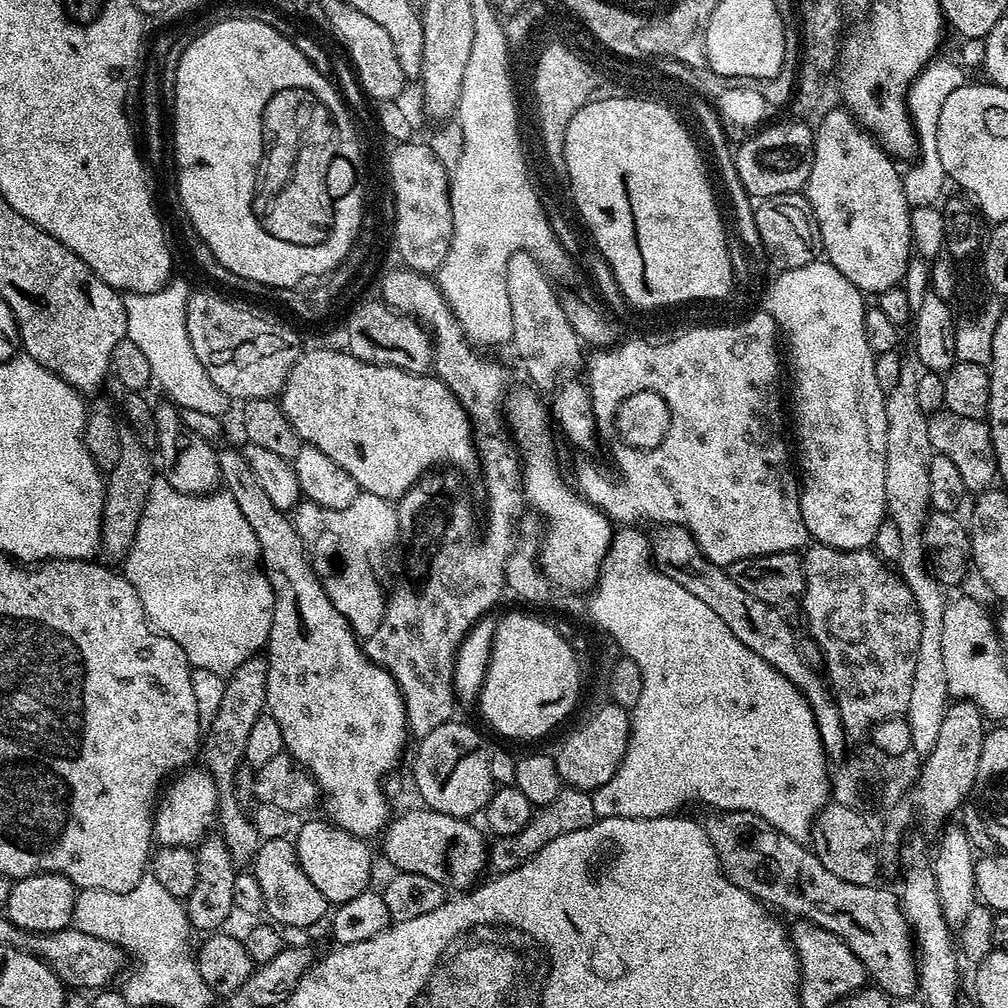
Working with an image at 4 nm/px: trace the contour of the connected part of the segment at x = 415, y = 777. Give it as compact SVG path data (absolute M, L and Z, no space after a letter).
M453 718L447 724L434 726L430 734L419 737L416 757L412 760L412 780L416 783L416 792L421 796L423 807L432 808L442 814L461 818L476 818L485 811L494 791L490 774L490 748L480 741L480 732L468 724L459 724Z

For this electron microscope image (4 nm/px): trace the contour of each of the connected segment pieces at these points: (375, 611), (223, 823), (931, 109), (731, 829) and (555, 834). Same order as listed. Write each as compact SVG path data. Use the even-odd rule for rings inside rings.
M362 490L346 510L330 510L312 500L301 499L290 516L324 593L334 604L334 610L346 618L349 628L360 638L374 634L374 630L382 626L388 605L386 588L376 577L376 563L380 556L397 547L400 519L396 510L393 501Z
M264 654L248 656L238 670L234 670L225 679L222 690L222 706L218 706L218 714L214 714L214 722L206 729L202 736L202 761L203 767L212 775L212 781L218 794L217 806L217 827L223 840L226 842L228 853L236 867L243 868L244 865L251 865L255 861L255 856L262 843L262 836L259 836L253 822L244 814L243 803L236 795L236 768L244 763L246 754L246 737L250 735L250 729L254 722L265 711L268 699L266 698L266 678L268 677L268 657Z
M937 59L928 64L915 82L908 89L906 97L908 112L911 114L912 124L915 127L918 157L913 161L909 172L903 175L903 193L909 207L918 207L936 204L943 197L943 190L948 186L948 179L942 165L942 158L938 153L938 119L942 114L943 103L951 92L958 90L966 82L964 72L956 64L948 60Z
M722 812L711 813L709 820L703 821L708 831L710 842L720 859L720 866L725 876L734 884L745 888L750 895L756 897L761 904L771 906L773 909L781 908L789 912L792 918L808 920L811 924L822 926L830 934L834 934L864 964L865 973L874 979L875 987L892 998L912 998L918 992L917 955L914 951L914 937L908 927L908 919L904 916L904 909L895 891L888 888L876 888L875 883L855 884L838 878L838 874L830 874L822 866L819 855L811 847L805 846L801 841L792 840L782 834L766 818L749 812Z
M565 787L558 794L558 798L554 798L554 802L539 805L518 834L511 834L509 837L498 836L491 841L487 867L498 876L520 868L529 858L537 856L547 844L554 842L554 838L562 838L562 834L574 834L574 830L586 830L586 826L593 824L597 818L591 792Z

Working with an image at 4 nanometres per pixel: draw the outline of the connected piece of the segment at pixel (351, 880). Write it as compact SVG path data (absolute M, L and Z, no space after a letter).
M308 820L294 835L298 862L314 882L321 893L322 898L328 900L329 905L345 904L350 898L358 898L358 894L369 891L372 880L372 852L368 849L367 839L350 834L342 830L331 820Z

